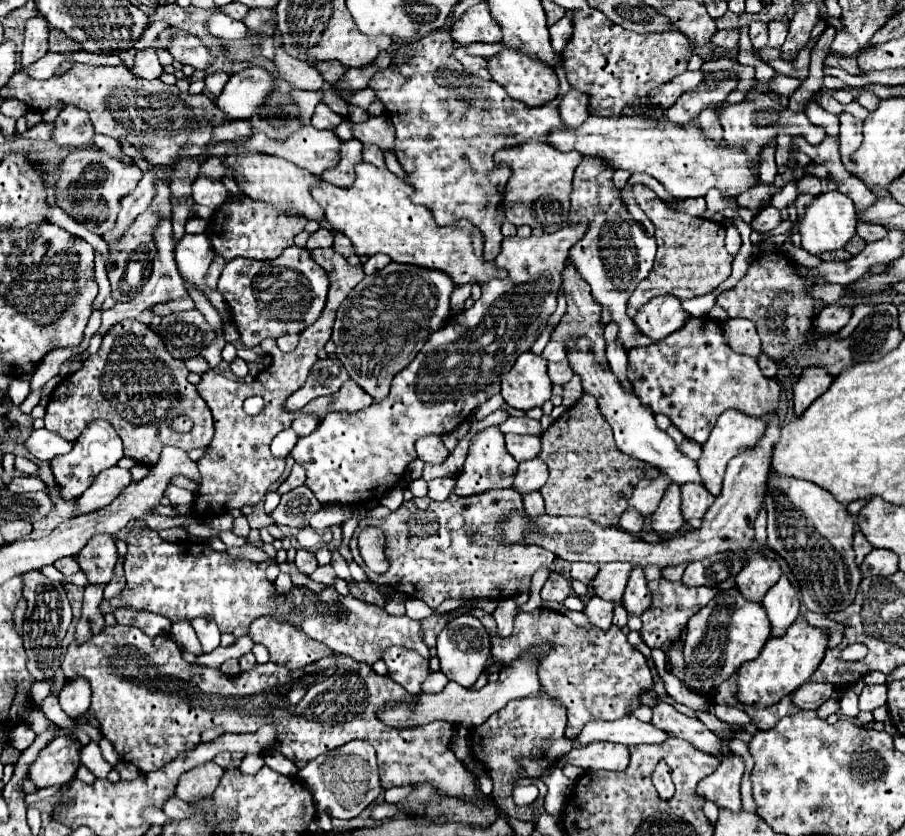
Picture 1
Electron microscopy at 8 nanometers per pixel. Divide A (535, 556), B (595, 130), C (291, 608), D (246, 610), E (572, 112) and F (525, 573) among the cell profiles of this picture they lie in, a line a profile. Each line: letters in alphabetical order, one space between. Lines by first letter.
A F
B
C D
E

